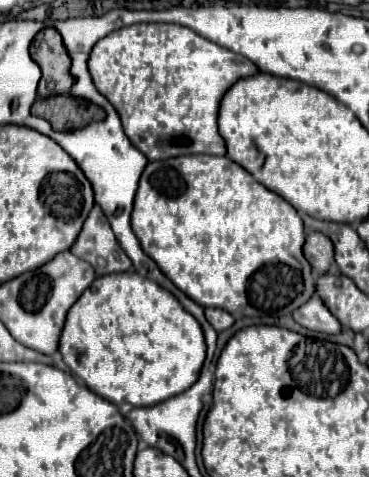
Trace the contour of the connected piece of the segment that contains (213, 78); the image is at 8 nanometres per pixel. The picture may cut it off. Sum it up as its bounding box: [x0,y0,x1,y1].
[89,24,259,160]

